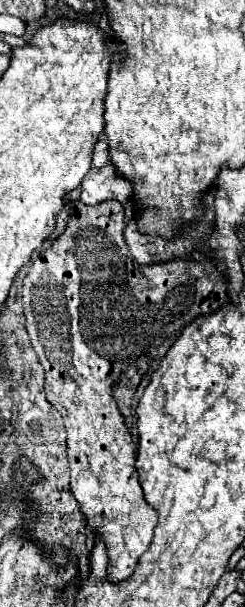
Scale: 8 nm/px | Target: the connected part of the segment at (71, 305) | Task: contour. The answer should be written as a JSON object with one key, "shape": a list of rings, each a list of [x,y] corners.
{"shape":[[[81,201],[71,205],[71,213],[75,213],[75,217],[67,219],[67,227],[63,231],[61,237],[57,237],[53,241],[53,245],[49,249],[45,249],[43,253],[37,255],[37,259],[33,259],[31,269],[27,271],[25,279],[23,279],[23,307],[25,307],[25,317],[27,317],[27,333],[31,339],[31,345],[45,369],[45,395],[47,401],[61,413],[63,421],[65,421],[65,429],[67,429],[67,455],[69,455],[69,467],[71,467],[71,491],[75,495],[75,499],[81,505],[81,511],[87,517],[87,525],[91,527],[93,535],[99,533],[107,545],[107,555],[109,555],[109,567],[107,567],[107,575],[111,581],[123,581],[127,579],[133,569],[135,563],[139,559],[139,555],[143,555],[153,539],[153,529],[157,525],[157,515],[153,511],[153,507],[149,507],[143,499],[143,489],[139,485],[139,473],[135,467],[137,461],[137,447],[133,443],[133,437],[125,425],[125,419],[117,407],[117,401],[113,399],[113,387],[117,385],[125,363],[135,363],[137,359],[141,359],[143,355],[147,355],[147,349],[159,349],[169,337],[177,335],[185,325],[189,325],[193,319],[197,319],[199,315],[207,315],[213,313],[217,309],[221,309],[223,305],[229,303],[227,299],[227,283],[225,277],[217,271],[215,261],[213,259],[203,259],[203,263],[199,261],[167,261],[167,263],[159,263],[159,265],[147,265],[141,267],[137,265],[135,269],[135,259],[131,257],[127,243],[123,239],[123,229],[125,229],[125,209],[121,203],[117,201],[103,201],[99,205],[83,205]]]}

